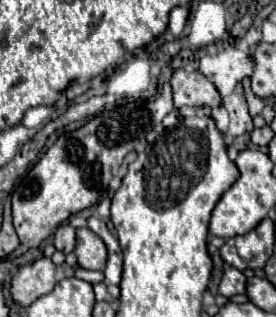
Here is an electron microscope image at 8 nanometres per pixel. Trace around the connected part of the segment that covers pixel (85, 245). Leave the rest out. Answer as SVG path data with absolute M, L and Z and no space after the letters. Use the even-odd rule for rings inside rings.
M79 228L77 230L75 256L77 256L77 262L79 262L81 268L87 268L87 270L105 270L105 264L107 264L107 246L89 228Z

